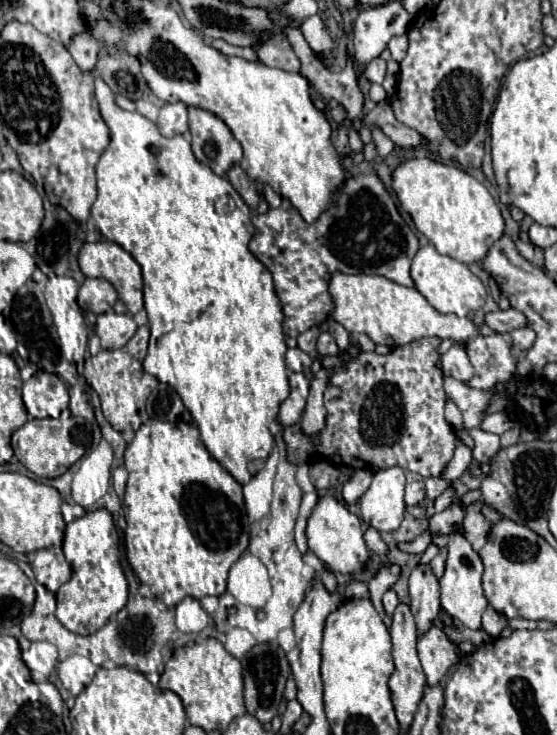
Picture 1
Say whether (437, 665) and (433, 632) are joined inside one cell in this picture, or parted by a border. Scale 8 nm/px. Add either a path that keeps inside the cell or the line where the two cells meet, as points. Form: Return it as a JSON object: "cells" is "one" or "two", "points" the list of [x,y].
{"cells":"one","points":[[438,649]]}

